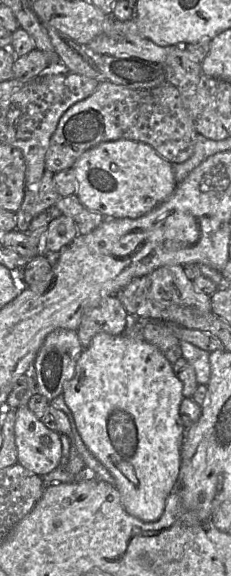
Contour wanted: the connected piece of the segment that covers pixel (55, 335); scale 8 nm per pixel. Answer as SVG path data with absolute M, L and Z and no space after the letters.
M56 329L49 333L39 348L34 361L37 392L49 401L61 395L64 385L74 376L76 363L82 350L77 331Z

